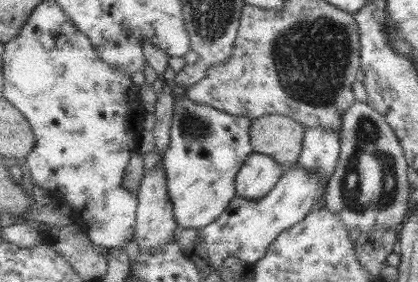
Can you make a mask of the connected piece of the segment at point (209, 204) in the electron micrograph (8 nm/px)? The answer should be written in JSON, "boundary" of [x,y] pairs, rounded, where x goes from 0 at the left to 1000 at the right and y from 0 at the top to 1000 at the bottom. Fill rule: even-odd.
{"boundary":[[[445,330],[423,340],[419,404],[411,426],[409,504],[390,553],[392,599],[402,638],[402,677],[411,699],[416,748],[431,812],[478,812],[512,791],[565,702],[565,631],[593,553],[608,535],[603,514],[603,422],[560,408],[457,355]]]}

